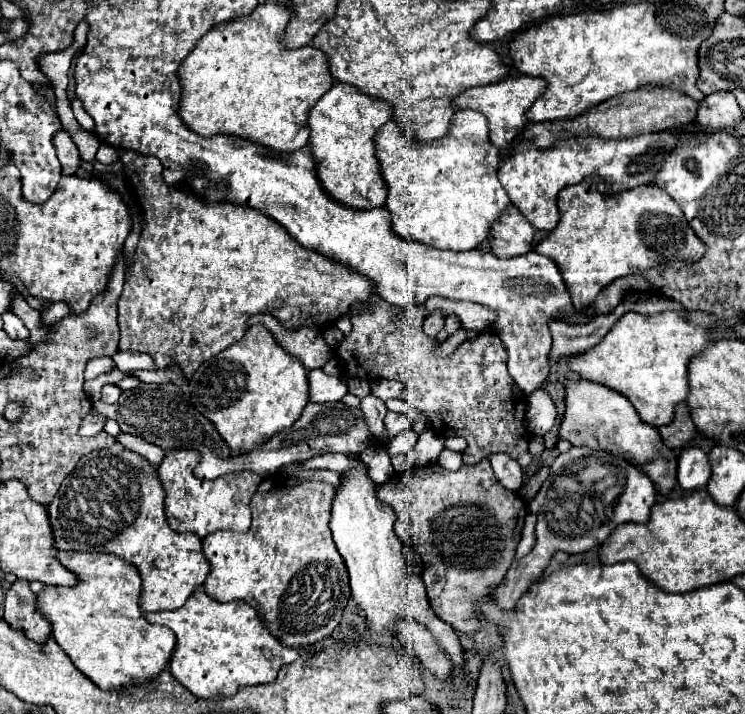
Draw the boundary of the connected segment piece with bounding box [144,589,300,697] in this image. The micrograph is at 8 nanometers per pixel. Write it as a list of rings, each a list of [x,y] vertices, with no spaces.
[[[202,589],[194,591],[180,609],[144,613],[144,619],[172,629],[176,647],[168,669],[174,679],[196,697],[220,697],[236,693],[244,685],[270,683],[270,679],[278,675],[278,667],[292,663],[300,655],[300,649],[278,645],[246,601],[218,603]]]

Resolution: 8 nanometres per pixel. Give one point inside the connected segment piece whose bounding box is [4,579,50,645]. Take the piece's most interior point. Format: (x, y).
(19, 613)

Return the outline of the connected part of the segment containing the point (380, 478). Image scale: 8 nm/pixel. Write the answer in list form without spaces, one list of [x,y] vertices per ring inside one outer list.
[[[370,446],[359,457],[366,463],[368,475],[377,486],[382,486],[395,473],[389,455],[384,448]]]

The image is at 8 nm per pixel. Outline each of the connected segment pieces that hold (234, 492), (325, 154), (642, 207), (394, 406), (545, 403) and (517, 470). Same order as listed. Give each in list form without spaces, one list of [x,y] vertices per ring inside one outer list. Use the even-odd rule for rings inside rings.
[[[172,449],[166,453],[164,461],[158,467],[158,479],[166,491],[166,521],[178,533],[196,533],[198,537],[206,537],[214,531],[226,529],[234,533],[244,533],[250,529],[250,499],[262,477],[252,471],[238,471],[216,477],[212,481],[196,479],[192,469],[198,463],[198,453],[188,449]]]
[[[334,83],[310,109],[308,145],[316,163],[318,181],[334,201],[350,209],[376,209],[384,205],[388,191],[374,155],[374,135],[390,119],[392,109],[386,101],[356,93],[352,85],[342,83]]]
[[[586,177],[580,183],[564,187],[558,193],[560,221],[534,247],[536,253],[554,259],[576,311],[582,311],[584,307],[588,307],[604,287],[608,287],[612,281],[620,277],[628,277],[628,275],[634,275],[638,271],[652,269],[658,265],[686,267],[690,263],[700,261],[702,255],[706,253],[706,245],[702,245],[694,229],[688,225],[682,209],[674,203],[674,199],[664,189],[658,189],[656,185],[640,185],[640,187],[622,191],[618,195],[616,193],[602,195],[596,189],[598,181],[600,177]]]
[[[394,398],[388,399],[385,404],[388,410],[402,413],[406,415],[406,417],[410,418],[410,421],[412,421],[412,423],[416,423],[416,419],[418,419],[418,413],[416,413],[416,411],[414,411],[414,409],[412,409],[408,403]]]
[[[538,387],[536,391],[530,393],[526,419],[528,419],[528,427],[534,435],[544,435],[554,425],[556,408],[550,395],[542,387]]]
[[[496,453],[494,457],[490,457],[490,463],[502,487],[510,491],[518,491],[522,487],[524,473],[522,473],[522,467],[518,467],[518,461],[514,461],[512,457],[506,457],[506,453],[504,455]]]

